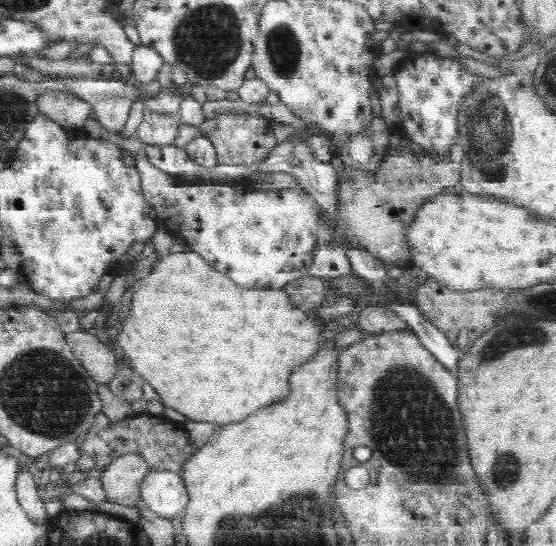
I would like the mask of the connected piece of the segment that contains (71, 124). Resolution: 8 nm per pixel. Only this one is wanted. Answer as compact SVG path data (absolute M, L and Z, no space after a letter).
M49 91L38 99L39 114L45 114L67 130L82 126L95 117L92 103L83 101L70 93Z

